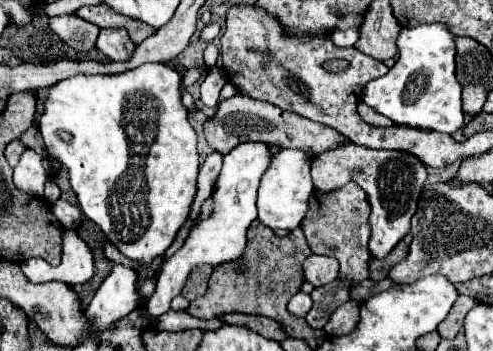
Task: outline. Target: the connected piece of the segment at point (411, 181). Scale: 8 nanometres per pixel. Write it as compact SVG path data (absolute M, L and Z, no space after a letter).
M346 144L330 148L312 158L312 180L318 192L332 192L344 188L352 180L352 170L362 170L356 178L356 184L366 192L370 204L370 252L374 258L384 258L396 244L410 232L410 218L418 208L420 192L428 180L426 166L408 152L400 150L374 150L360 144Z

